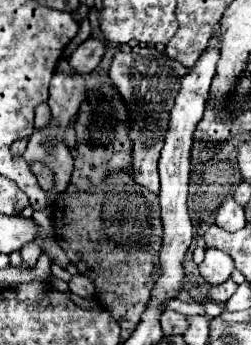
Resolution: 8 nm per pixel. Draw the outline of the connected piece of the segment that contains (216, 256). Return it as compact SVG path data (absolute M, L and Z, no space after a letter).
M207 248L205 252L205 260L199 266L199 272L203 276L203 280L207 284L223 284L225 280L229 280L231 272L235 270L233 266L233 258L229 258L229 254L215 250L215 248Z

